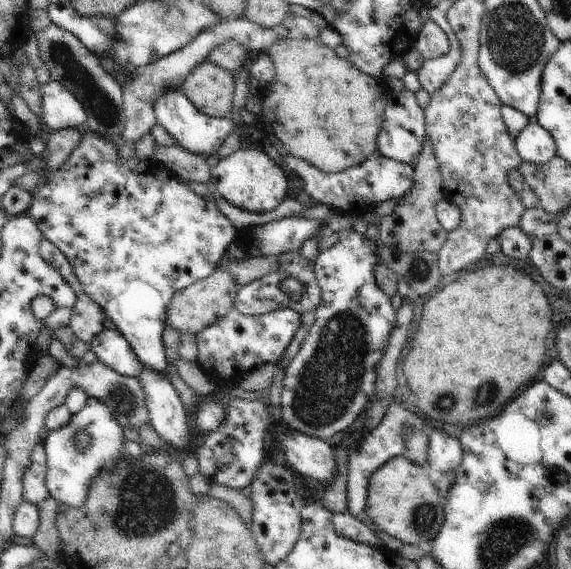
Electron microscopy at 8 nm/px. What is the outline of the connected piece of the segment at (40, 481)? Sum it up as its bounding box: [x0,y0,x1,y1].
[22,441,49,505]

